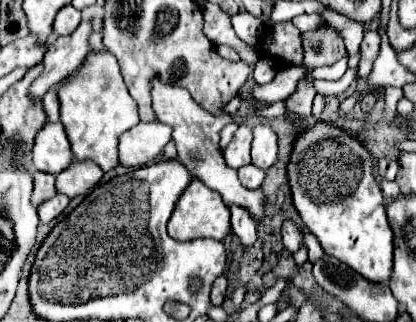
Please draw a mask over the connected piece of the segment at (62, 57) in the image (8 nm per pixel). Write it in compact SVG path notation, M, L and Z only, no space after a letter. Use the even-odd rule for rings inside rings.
M82 20L80 26L72 34L48 40L46 56L42 60L44 70L30 86L30 98L32 100L42 100L42 96L54 84L62 82L74 68L78 68L82 64L82 60L90 52L90 46L88 46L88 34L90 32L92 32L90 22Z

